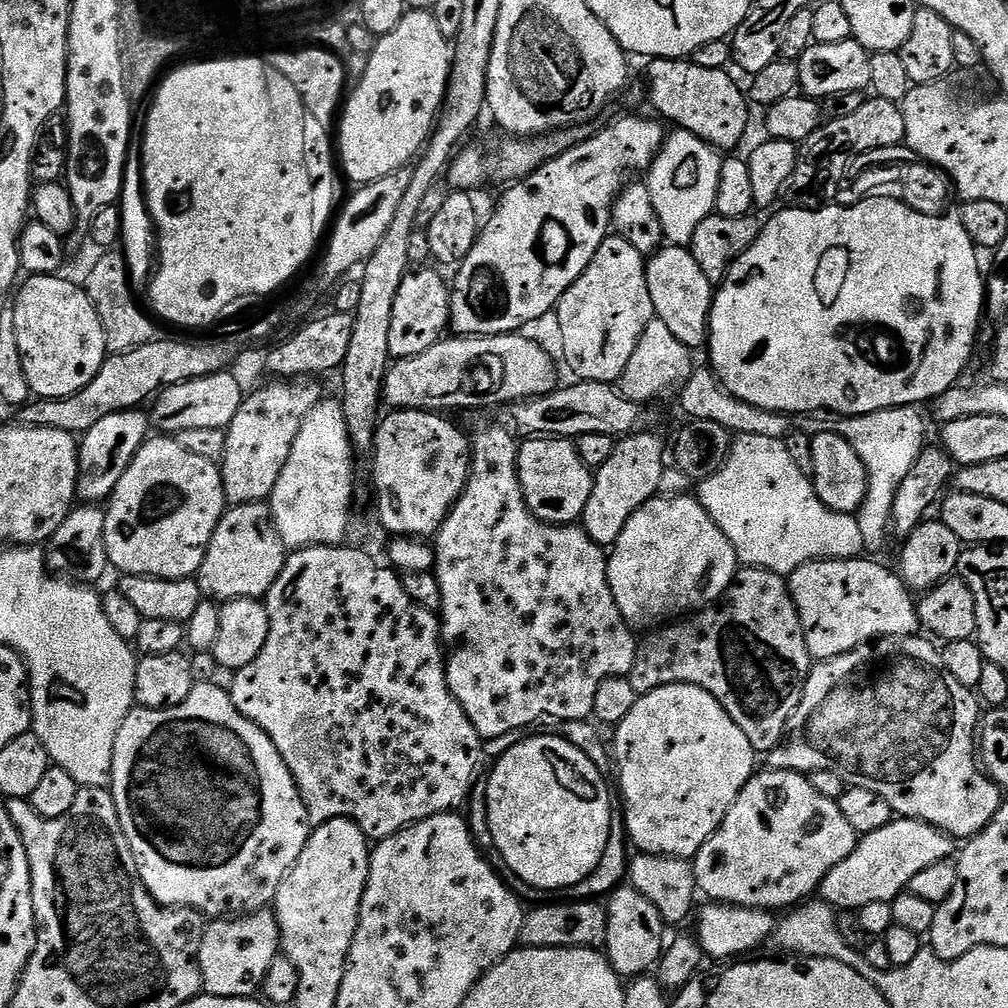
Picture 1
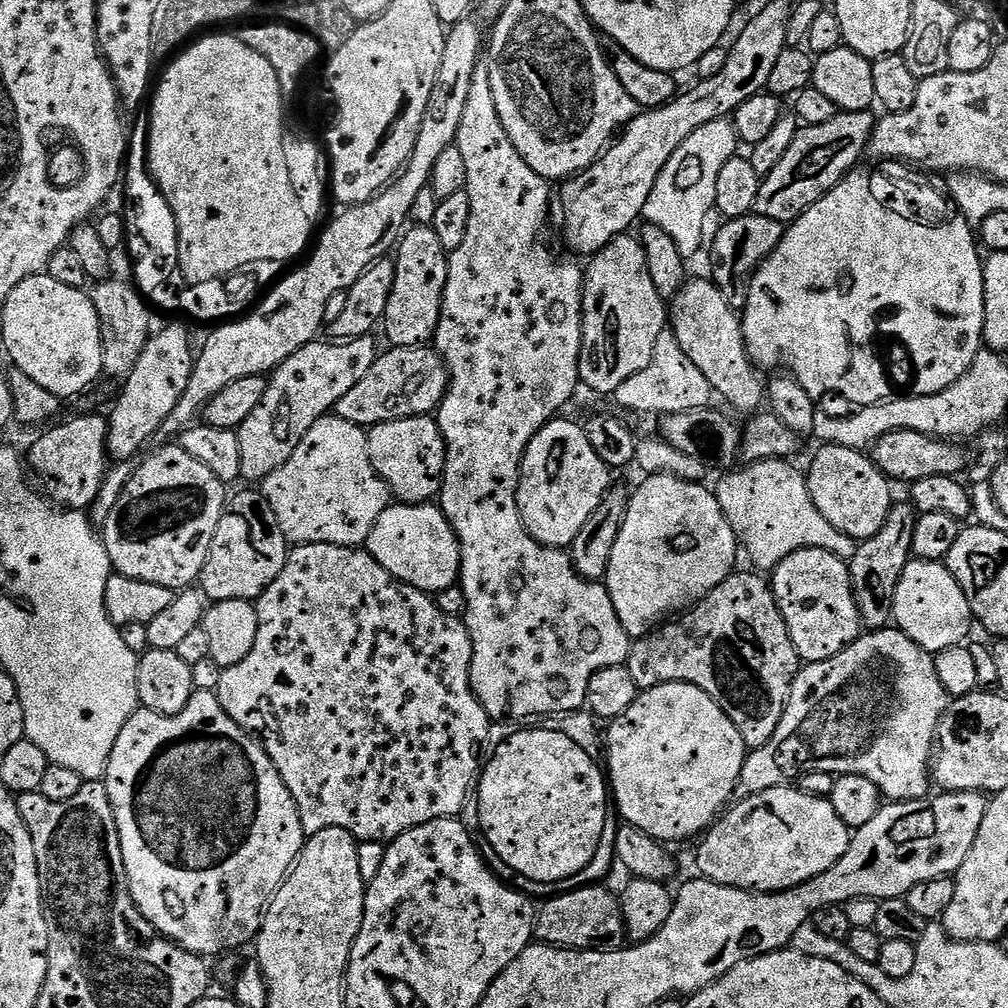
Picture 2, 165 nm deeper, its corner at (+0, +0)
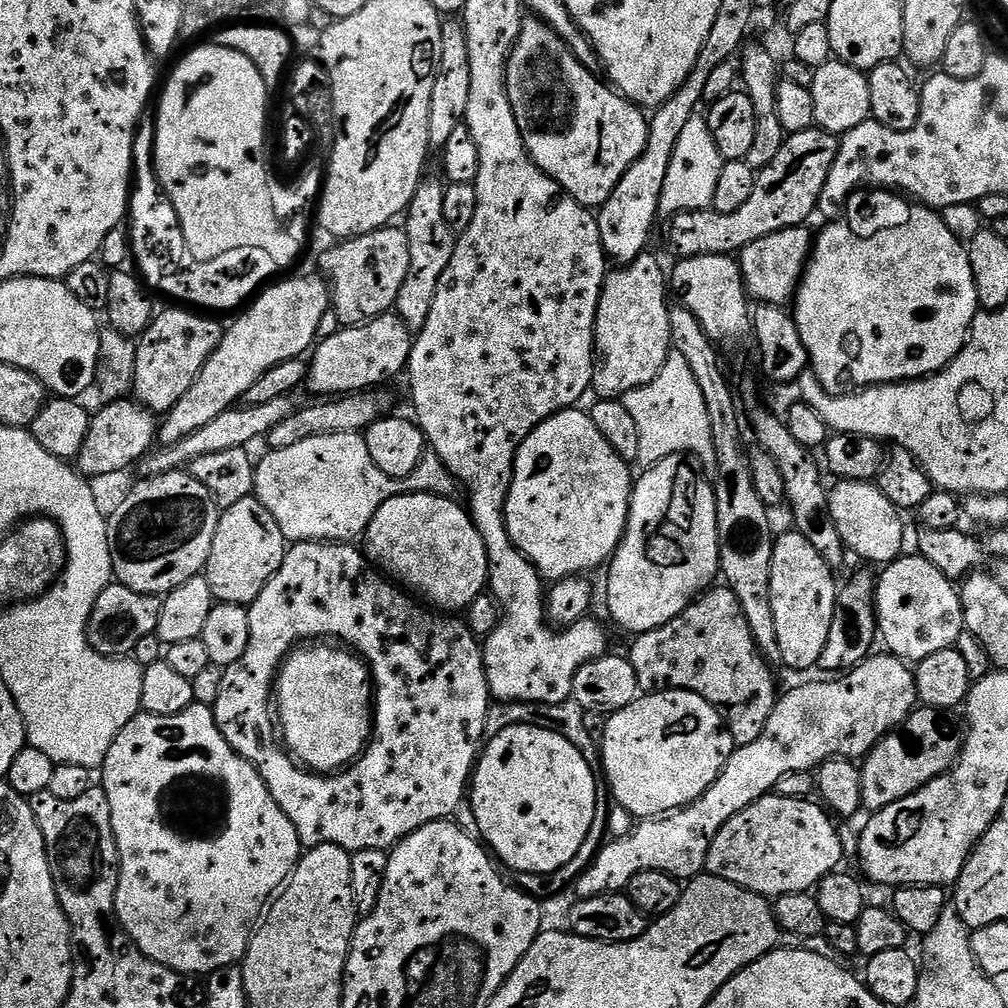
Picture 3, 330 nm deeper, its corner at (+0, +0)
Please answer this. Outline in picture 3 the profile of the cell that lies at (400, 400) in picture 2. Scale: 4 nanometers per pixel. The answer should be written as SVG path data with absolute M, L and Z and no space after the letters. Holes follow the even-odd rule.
M365 390L363 392L349 392L346 396L325 399L320 404L312 404L309 408L301 407L290 418L278 422L274 430L270 430L266 437L269 449L285 448L286 446L298 446L306 438L325 436L335 432L363 433L375 420L383 420L393 411L392 396L384 390Z

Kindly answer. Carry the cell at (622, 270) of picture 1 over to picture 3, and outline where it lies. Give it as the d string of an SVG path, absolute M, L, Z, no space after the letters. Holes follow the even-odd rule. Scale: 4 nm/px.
M651 254L616 266L604 277L600 301L596 307L596 342L592 366L592 388L600 398L623 398L630 390L646 386L658 378L658 370L673 351L668 309L670 299L664 293L666 268Z

